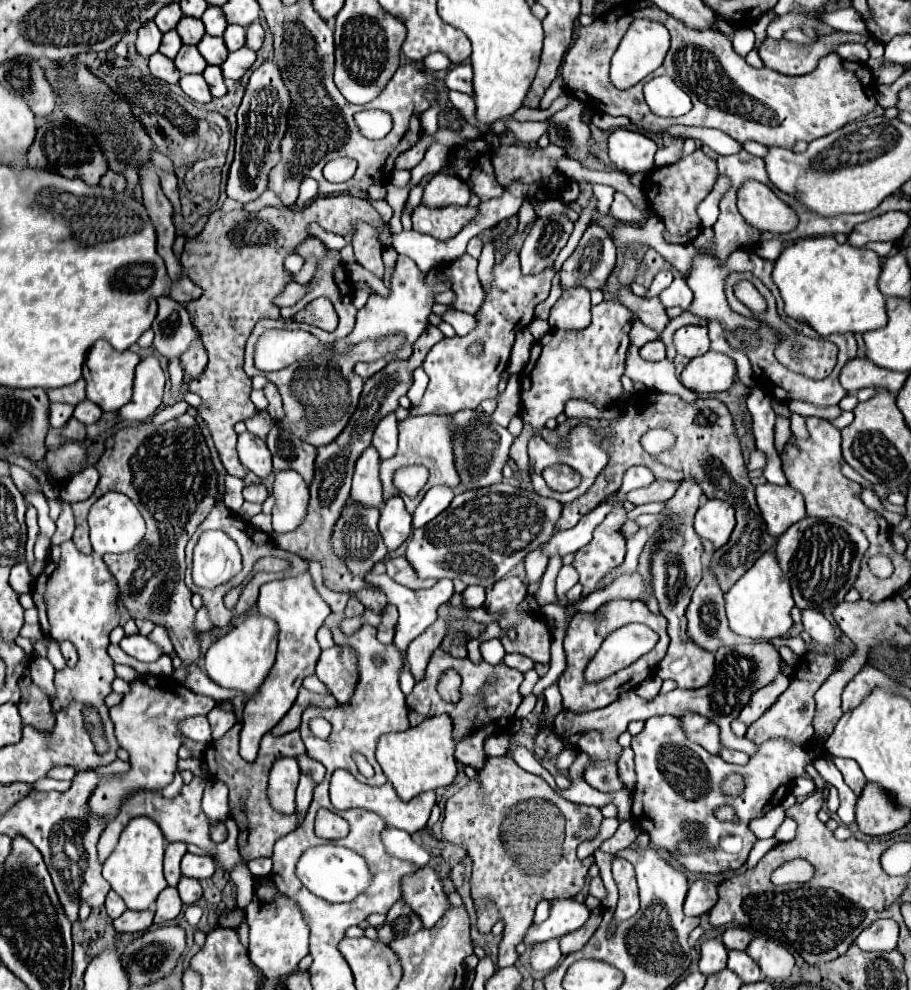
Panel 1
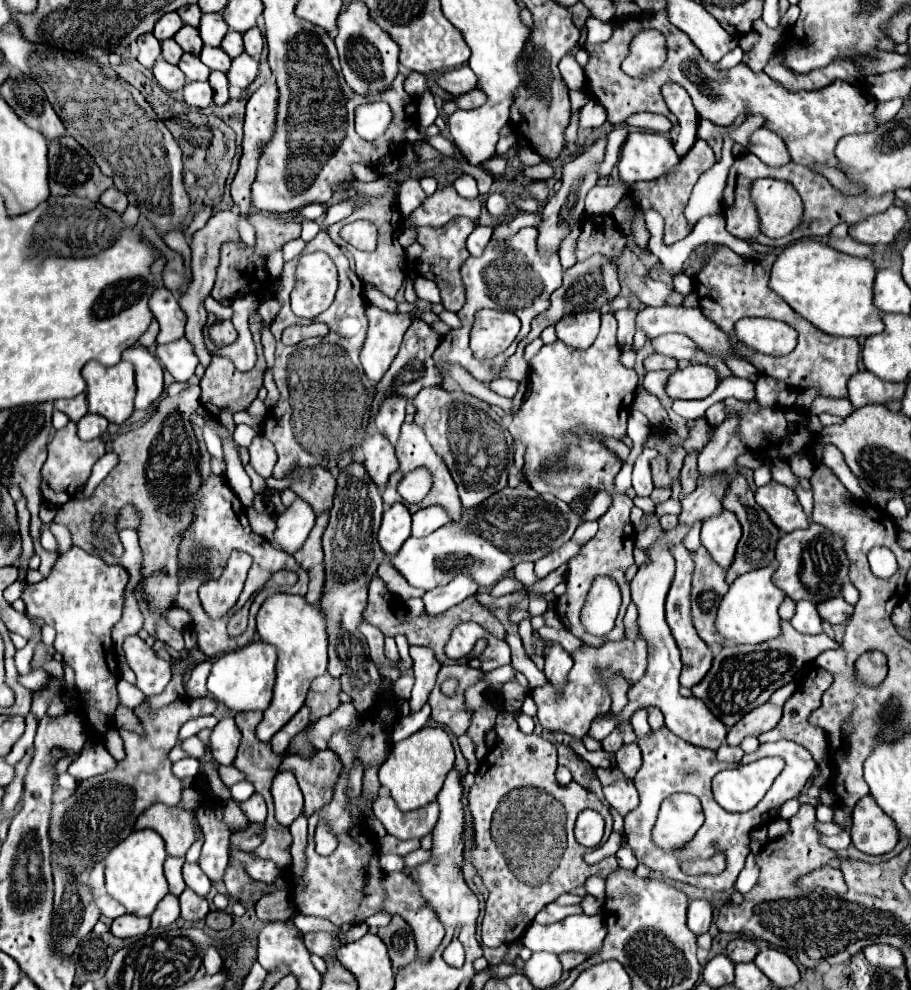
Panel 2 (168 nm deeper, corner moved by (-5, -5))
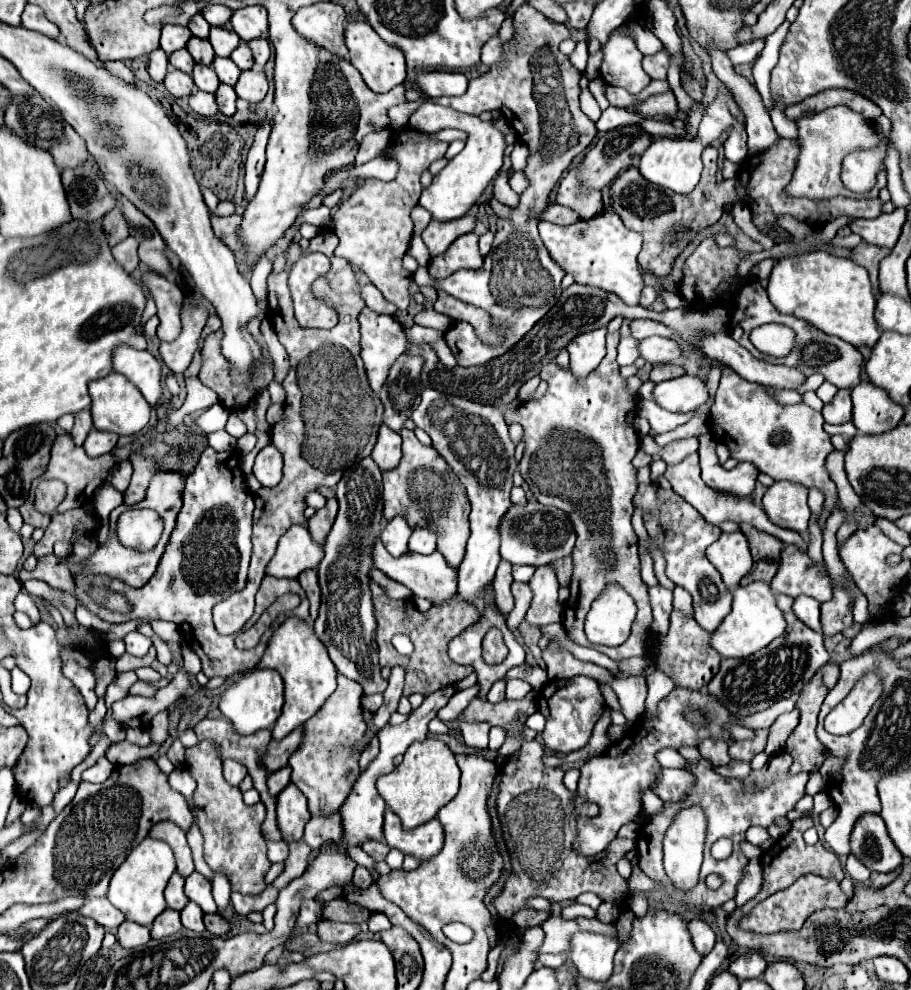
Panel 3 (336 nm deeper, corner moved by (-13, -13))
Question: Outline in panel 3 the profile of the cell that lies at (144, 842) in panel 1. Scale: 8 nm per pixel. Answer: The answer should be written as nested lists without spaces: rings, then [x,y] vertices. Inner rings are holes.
[[[146,836],[122,862],[122,866],[114,872],[108,888],[108,900],[118,910],[122,910],[128,920],[142,926],[150,926],[156,920],[156,916],[166,910],[164,888],[174,872],[176,872],[176,862],[174,862],[172,848],[162,840],[154,840]]]

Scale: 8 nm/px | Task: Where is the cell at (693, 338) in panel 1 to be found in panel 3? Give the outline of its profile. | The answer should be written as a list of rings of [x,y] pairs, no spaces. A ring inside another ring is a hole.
[[[650,336],[638,342],[640,358],[644,358],[650,364],[664,364],[676,360],[682,350],[672,338],[660,338],[660,336]]]

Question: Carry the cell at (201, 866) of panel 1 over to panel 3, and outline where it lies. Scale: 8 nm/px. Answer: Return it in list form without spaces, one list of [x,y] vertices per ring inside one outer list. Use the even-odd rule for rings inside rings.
[[[192,872],[188,878],[186,878],[186,886],[184,886],[184,892],[188,896],[188,900],[196,902],[204,914],[212,914],[216,912],[216,904],[214,904],[214,898],[212,898],[212,886],[210,882],[198,874],[198,872]]]

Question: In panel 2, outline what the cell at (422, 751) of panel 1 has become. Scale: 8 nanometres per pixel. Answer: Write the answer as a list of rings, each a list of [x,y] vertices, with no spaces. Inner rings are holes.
[[[426,726],[412,734],[410,738],[396,742],[390,750],[388,760],[380,766],[380,784],[390,788],[392,798],[400,806],[400,810],[414,810],[428,802],[436,800],[436,794],[440,792],[444,778],[454,768],[454,748],[450,742],[450,736],[444,728]]]

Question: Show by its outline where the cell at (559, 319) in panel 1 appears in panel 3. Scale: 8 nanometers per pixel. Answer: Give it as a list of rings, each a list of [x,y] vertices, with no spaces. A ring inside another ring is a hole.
[[[598,328],[576,336],[576,340],[568,344],[566,350],[570,352],[570,370],[574,376],[584,378],[592,370],[596,370],[596,366],[606,356],[604,338],[606,338],[606,328]]]

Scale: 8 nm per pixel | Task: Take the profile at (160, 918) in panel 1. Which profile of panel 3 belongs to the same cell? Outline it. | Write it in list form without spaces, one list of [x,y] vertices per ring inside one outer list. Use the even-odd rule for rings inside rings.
[[[168,908],[168,910],[164,910],[164,912],[154,920],[150,934],[152,934],[154,940],[160,940],[160,938],[166,938],[166,936],[170,936],[170,934],[176,934],[180,928],[182,928],[182,924],[180,924],[180,914],[178,914],[176,910],[170,910],[170,908]]]

